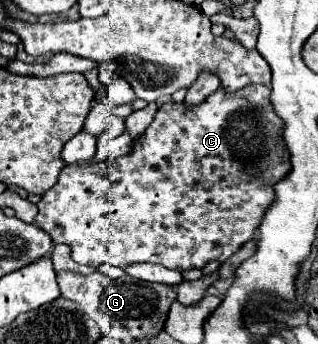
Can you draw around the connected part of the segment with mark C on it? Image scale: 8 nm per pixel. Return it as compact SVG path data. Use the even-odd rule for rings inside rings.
M248 85L236 93L224 93L218 89L204 103L196 107L184 107L180 103L166 103L156 111L156 117L150 123L150 127L132 143L132 151L128 155L118 157L114 161L102 161L96 165L88 165L88 167L66 165L58 177L58 183L52 189L48 189L42 195L40 203L36 205L38 207L36 225L42 227L52 237L54 243L70 245L72 259L76 263L84 263L92 267L100 267L102 263L110 263L116 267L128 267L132 263L158 263L168 269L188 271L188 269L202 269L208 261L224 263L246 241L254 239L256 223L260 223L260 215L264 207L268 207L268 203L272 203L274 199L272 183L276 183L276 179L282 179L288 173L288 167L290 167L288 151L284 147L284 141L280 139L280 129L282 129L282 123L278 115L274 113L274 107L270 103L270 87L266 85Z

